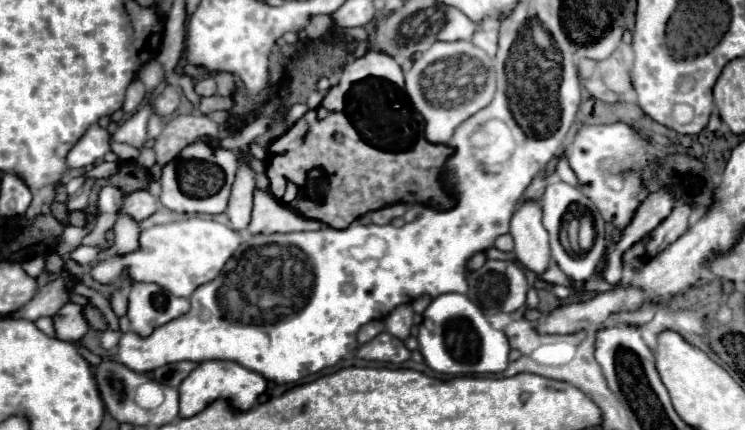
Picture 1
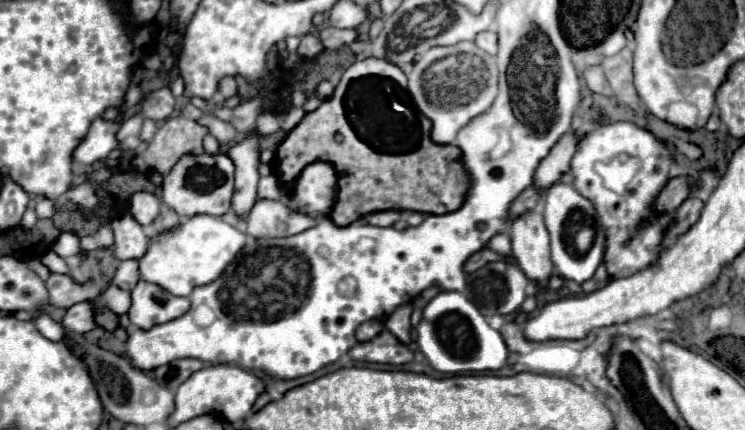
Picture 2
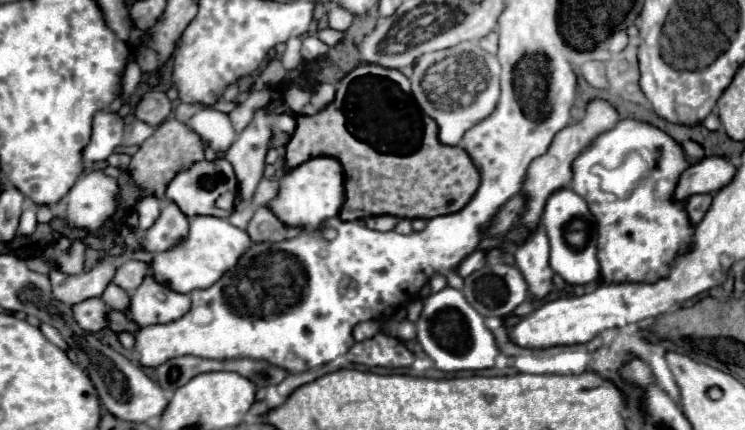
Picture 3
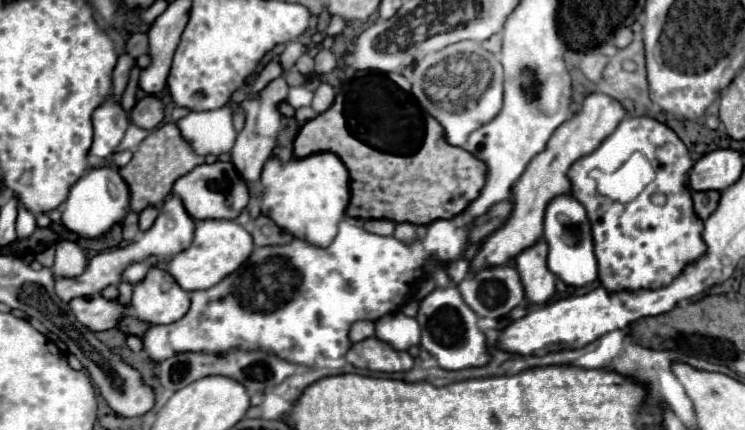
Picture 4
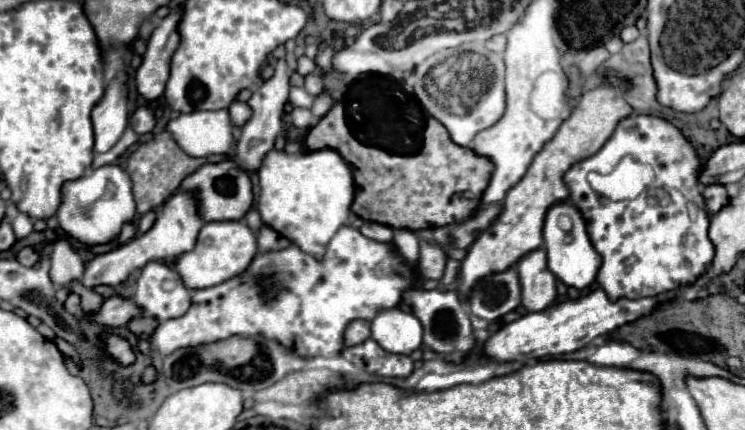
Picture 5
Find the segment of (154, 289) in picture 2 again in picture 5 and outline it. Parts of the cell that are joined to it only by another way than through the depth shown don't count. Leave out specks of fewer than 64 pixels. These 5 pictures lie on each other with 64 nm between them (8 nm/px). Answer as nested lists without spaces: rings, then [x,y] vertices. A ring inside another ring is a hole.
[[[154,260],[154,262],[148,262],[136,278],[134,302],[144,310],[144,314],[154,316],[162,322],[162,320],[178,318],[178,316],[186,314],[186,310],[190,308],[190,290],[184,286],[180,274],[172,266]]]

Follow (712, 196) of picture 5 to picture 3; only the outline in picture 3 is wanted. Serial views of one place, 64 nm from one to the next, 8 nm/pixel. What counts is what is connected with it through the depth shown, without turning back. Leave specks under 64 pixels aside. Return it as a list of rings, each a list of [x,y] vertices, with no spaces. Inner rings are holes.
[[[694,194],[694,196],[688,198],[686,210],[688,210],[688,216],[690,216],[692,224],[702,222],[702,218],[708,212],[710,204],[712,204],[712,196],[710,194]]]

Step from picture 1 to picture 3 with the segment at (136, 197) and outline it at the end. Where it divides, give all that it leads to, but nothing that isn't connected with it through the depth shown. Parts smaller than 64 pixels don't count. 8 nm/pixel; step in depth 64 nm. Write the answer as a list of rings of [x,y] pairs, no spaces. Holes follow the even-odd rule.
[[[142,198],[138,202],[138,206],[136,206],[136,212],[140,216],[138,228],[140,230],[148,230],[156,222],[156,218],[160,214],[160,200],[156,200],[156,198]]]

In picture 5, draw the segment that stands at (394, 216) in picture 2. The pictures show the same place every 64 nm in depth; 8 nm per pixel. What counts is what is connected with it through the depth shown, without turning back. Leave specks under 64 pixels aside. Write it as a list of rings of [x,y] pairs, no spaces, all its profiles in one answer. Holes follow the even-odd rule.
[[[364,222],[360,232],[370,238],[370,240],[376,240],[376,242],[392,242],[392,228],[388,226],[382,226],[378,222]]]

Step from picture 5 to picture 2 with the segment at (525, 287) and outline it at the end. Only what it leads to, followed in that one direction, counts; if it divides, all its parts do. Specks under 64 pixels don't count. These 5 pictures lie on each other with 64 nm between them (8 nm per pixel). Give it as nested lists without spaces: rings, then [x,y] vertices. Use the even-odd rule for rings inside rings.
[[[526,212],[516,218],[510,226],[512,256],[516,258],[528,280],[534,280],[540,290],[546,288],[552,262],[550,262],[550,242],[542,216],[536,212]]]

